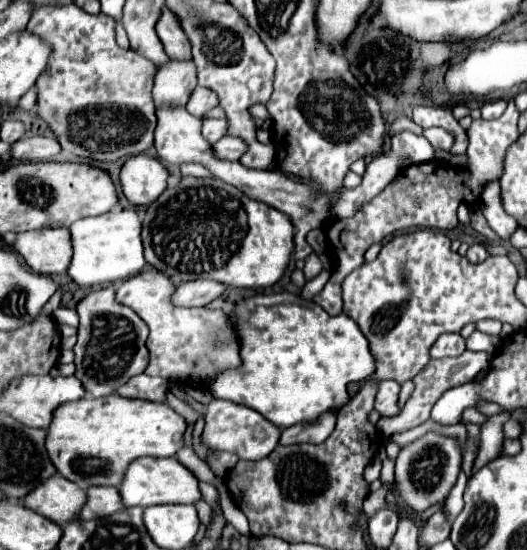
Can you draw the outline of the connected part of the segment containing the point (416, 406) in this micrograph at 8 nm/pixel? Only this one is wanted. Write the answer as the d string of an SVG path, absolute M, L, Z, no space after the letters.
M466 351L458 357L450 357L450 359L432 359L420 373L418 377L414 377L414 393L410 395L408 403L402 407L402 413L396 415L396 417L382 417L376 425L378 429L384 433L384 435L394 435L394 433L400 433L400 431L406 431L406 429L412 429L424 421L430 419L430 409L432 405L442 397L444 391L456 387L456 385L464 385L468 381L474 381L474 377L482 371L482 369L488 369L490 367L490 361L492 361L492 355L490 353L474 353L474 351Z

